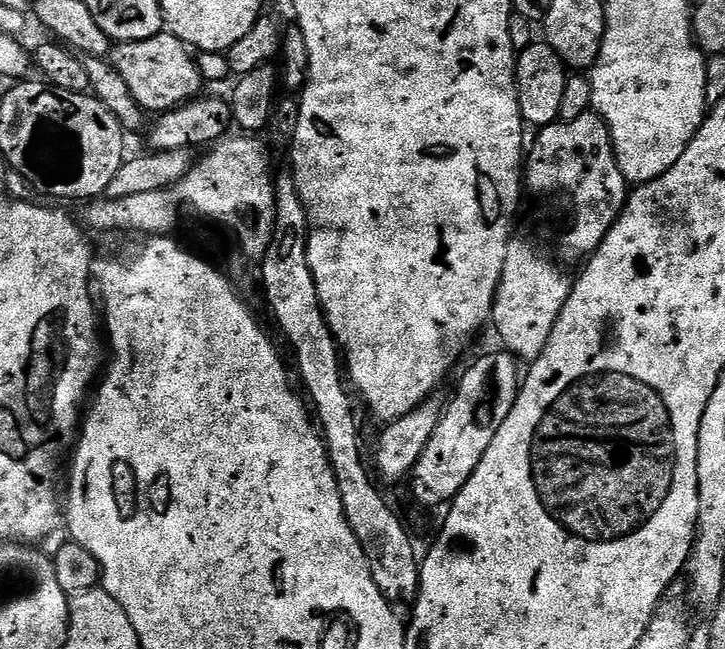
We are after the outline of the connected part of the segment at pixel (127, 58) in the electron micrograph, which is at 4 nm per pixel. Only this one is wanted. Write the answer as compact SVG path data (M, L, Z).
M167 30L159 32L154 38L117 43L110 53L110 60L126 82L132 97L148 114L168 112L186 100L196 99L203 89L200 87L206 84L189 45L183 44Z

